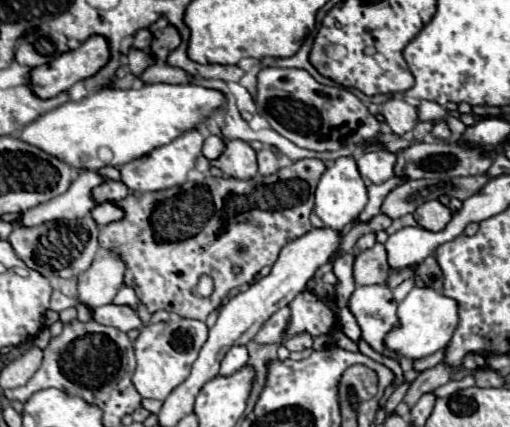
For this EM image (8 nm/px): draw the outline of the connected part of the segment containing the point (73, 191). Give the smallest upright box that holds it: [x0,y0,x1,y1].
[20,170,106,226]

